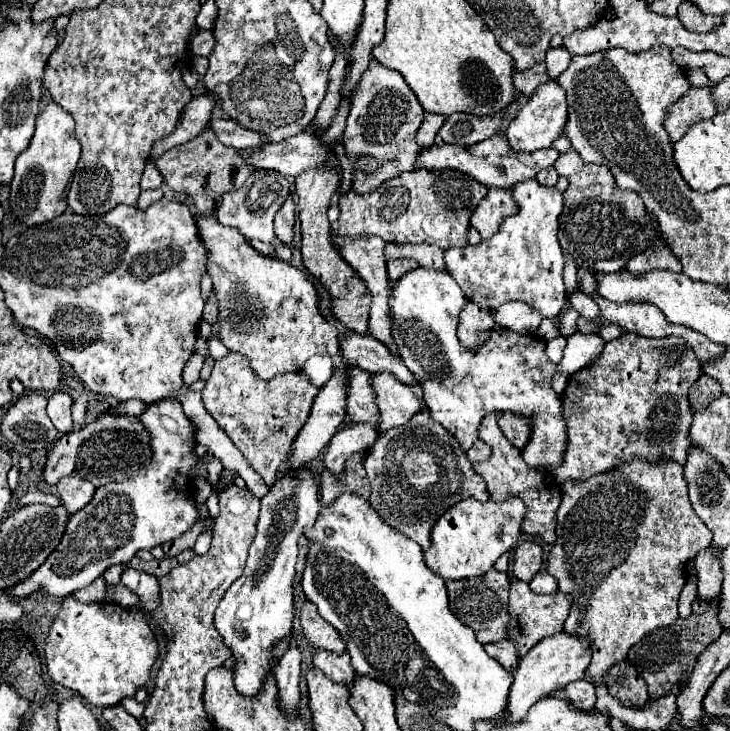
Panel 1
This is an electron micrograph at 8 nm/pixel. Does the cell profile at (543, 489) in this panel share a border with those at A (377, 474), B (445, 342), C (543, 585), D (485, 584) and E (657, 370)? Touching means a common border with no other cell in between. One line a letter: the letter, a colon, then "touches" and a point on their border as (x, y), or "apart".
A: touches (482, 478)
B: touches (528, 463)
C: apart
D: apart
E: touches (553, 477)

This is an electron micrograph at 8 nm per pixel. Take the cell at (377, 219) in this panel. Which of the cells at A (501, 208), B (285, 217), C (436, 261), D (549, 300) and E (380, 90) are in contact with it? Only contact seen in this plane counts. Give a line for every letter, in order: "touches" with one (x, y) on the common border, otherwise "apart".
A: touches (476, 207)
B: apart
C: touches (416, 243)
D: touches (456, 246)
E: touches (384, 183)

